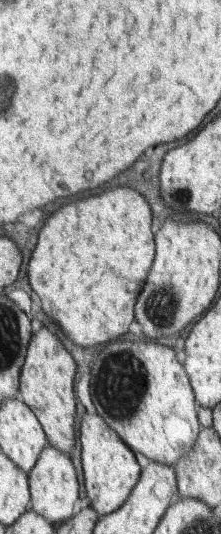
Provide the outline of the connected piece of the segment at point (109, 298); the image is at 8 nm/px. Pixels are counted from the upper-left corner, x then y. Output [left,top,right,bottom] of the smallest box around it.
[28,187,154,351]

